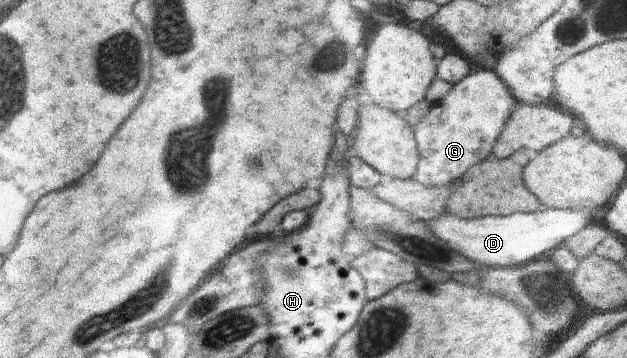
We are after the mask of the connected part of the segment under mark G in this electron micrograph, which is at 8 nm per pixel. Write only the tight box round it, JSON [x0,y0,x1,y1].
[412,68,518,186]

